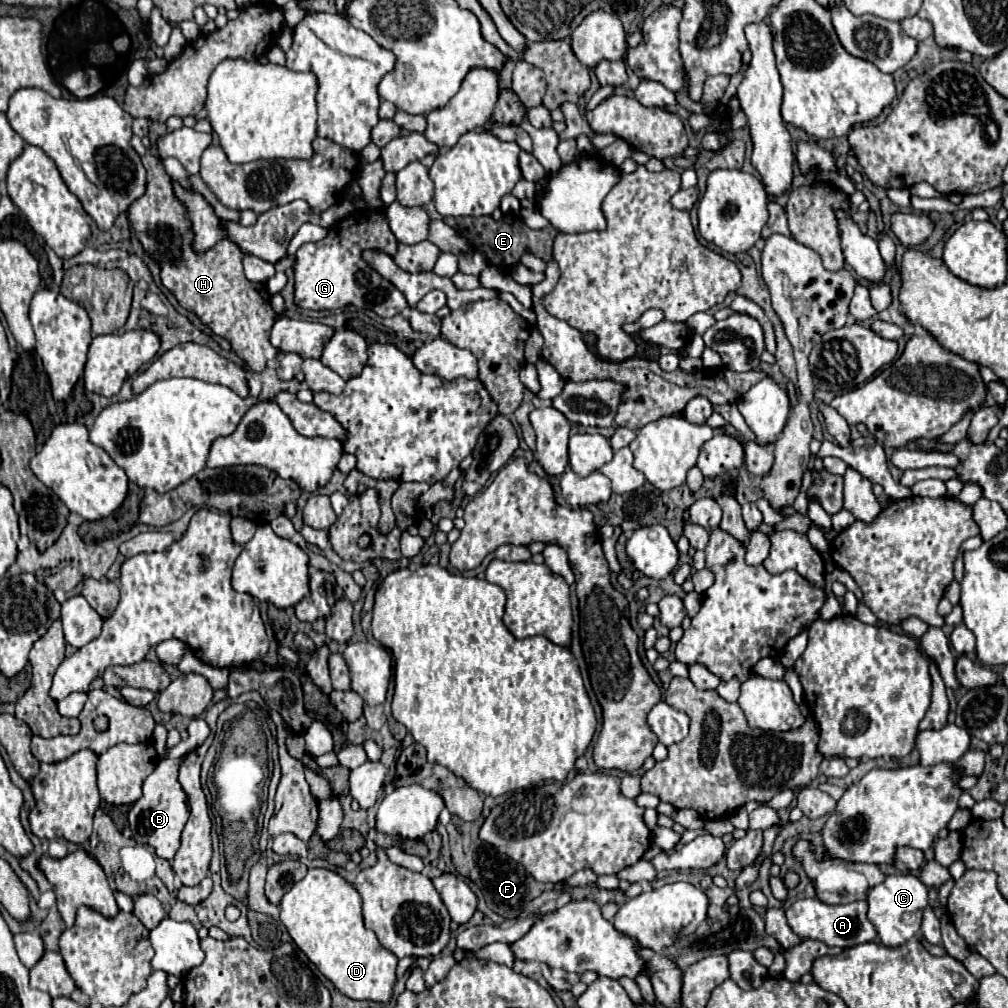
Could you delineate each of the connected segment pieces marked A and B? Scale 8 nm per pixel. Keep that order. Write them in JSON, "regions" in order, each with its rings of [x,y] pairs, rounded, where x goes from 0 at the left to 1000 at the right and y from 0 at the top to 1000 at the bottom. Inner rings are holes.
{"regions":[[[[792,892],[780,902],[782,918],[794,932],[812,932],[825,939],[847,939],[869,930],[869,920],[861,914],[861,896],[847,894],[839,898],[819,898],[812,892]]],[[[200,711],[190,713],[188,717],[188,731],[183,737],[177,737],[173,741],[165,739],[165,723],[161,719],[155,719],[153,723],[153,741],[157,745],[157,759],[155,763],[143,773],[141,779],[141,791],[131,799],[129,807],[127,807],[127,814],[129,814],[129,824],[135,836],[139,838],[149,838],[153,840],[155,848],[161,852],[173,852],[175,844],[179,842],[179,832],[181,832],[181,822],[187,814],[187,799],[185,799],[185,787],[181,783],[181,779],[177,777],[177,763],[183,755],[183,751],[187,747],[190,747],[196,739],[200,739],[204,735],[204,731],[208,729],[208,721]]]]}

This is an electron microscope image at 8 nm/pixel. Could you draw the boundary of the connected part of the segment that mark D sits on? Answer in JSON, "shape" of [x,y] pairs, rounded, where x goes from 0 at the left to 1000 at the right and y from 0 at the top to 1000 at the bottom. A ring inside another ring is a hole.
{"shape":[[[306,862],[304,870],[280,890],[278,914],[286,922],[296,941],[347,991],[367,991],[383,995],[393,975],[395,949],[381,941],[373,926],[361,920],[359,892],[349,876],[327,862]]]}

